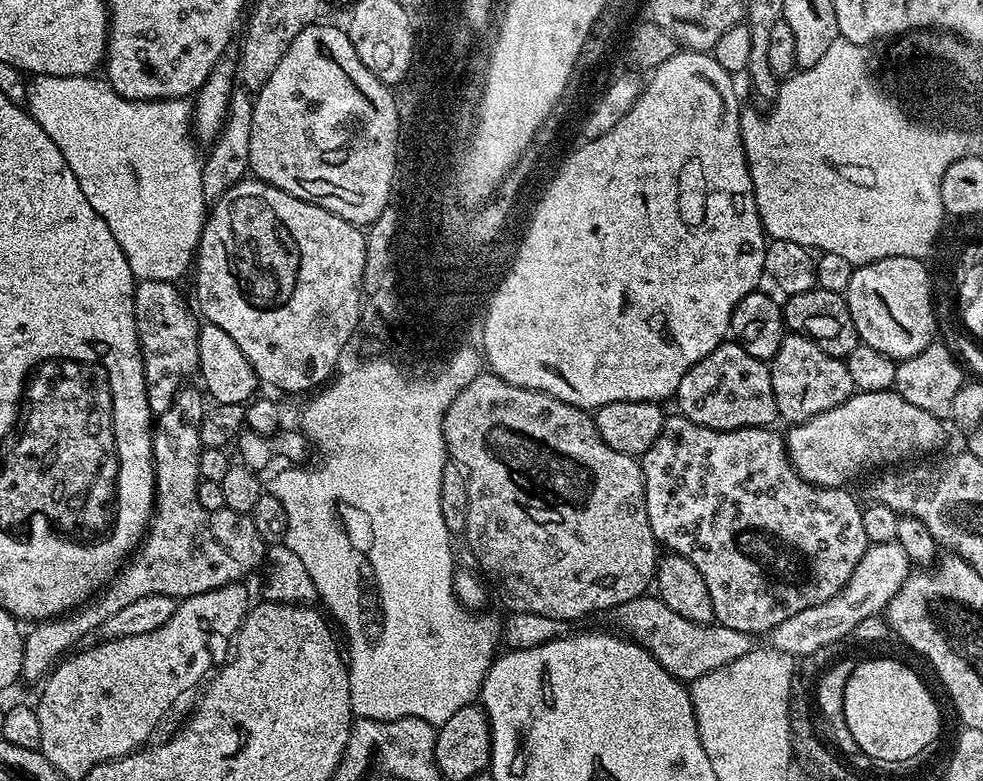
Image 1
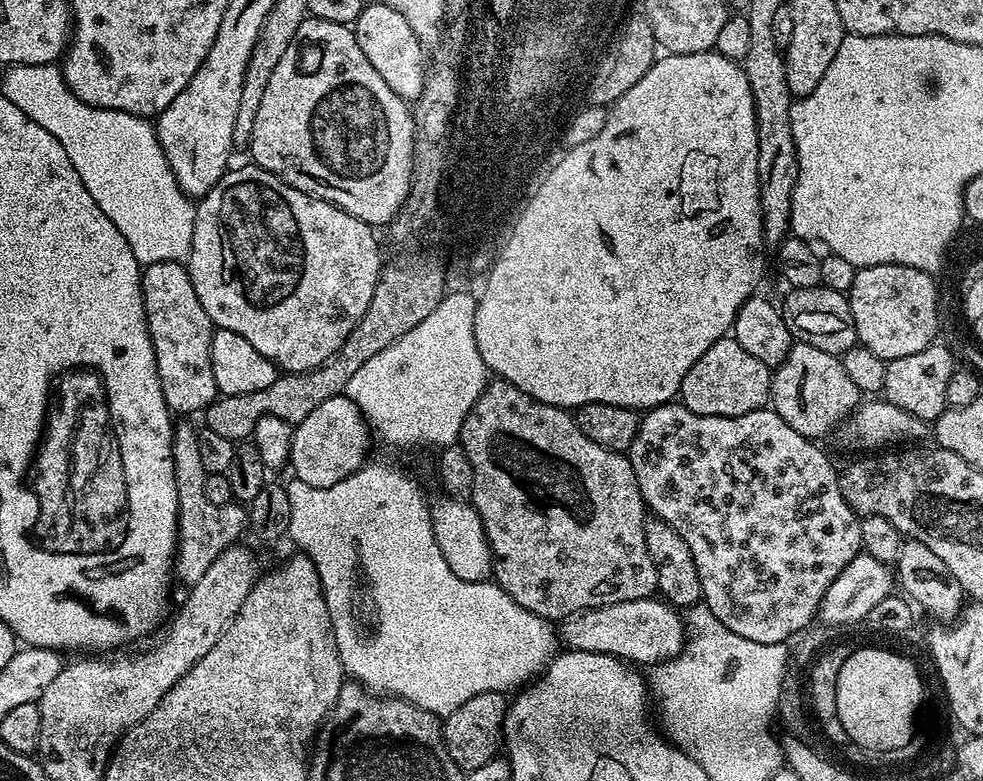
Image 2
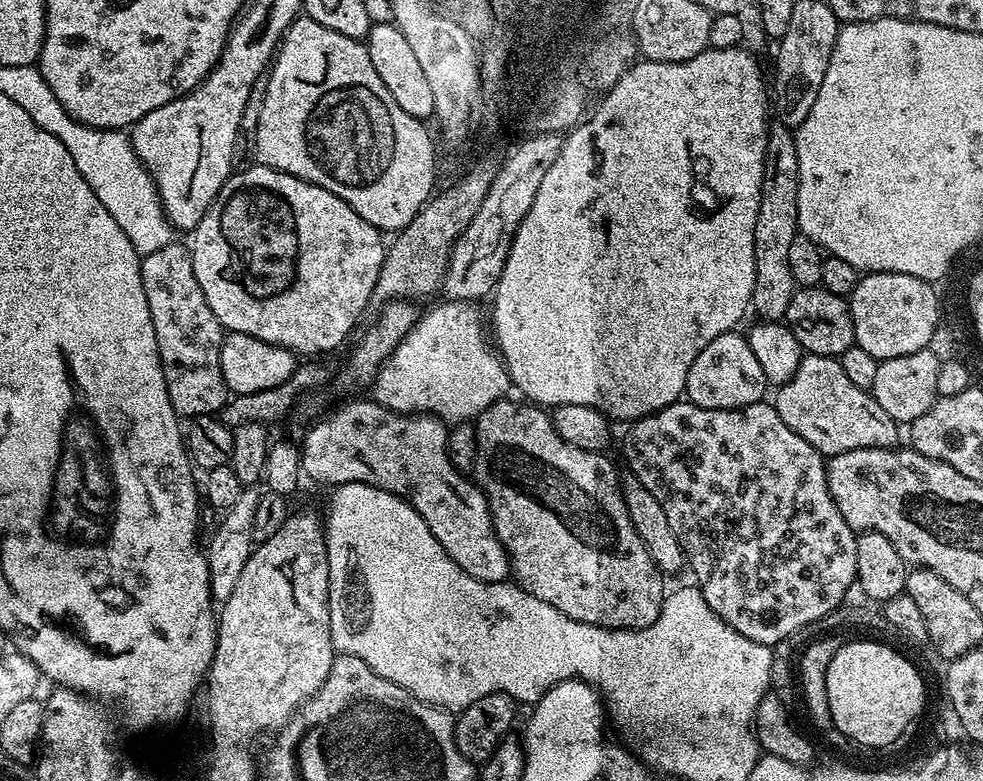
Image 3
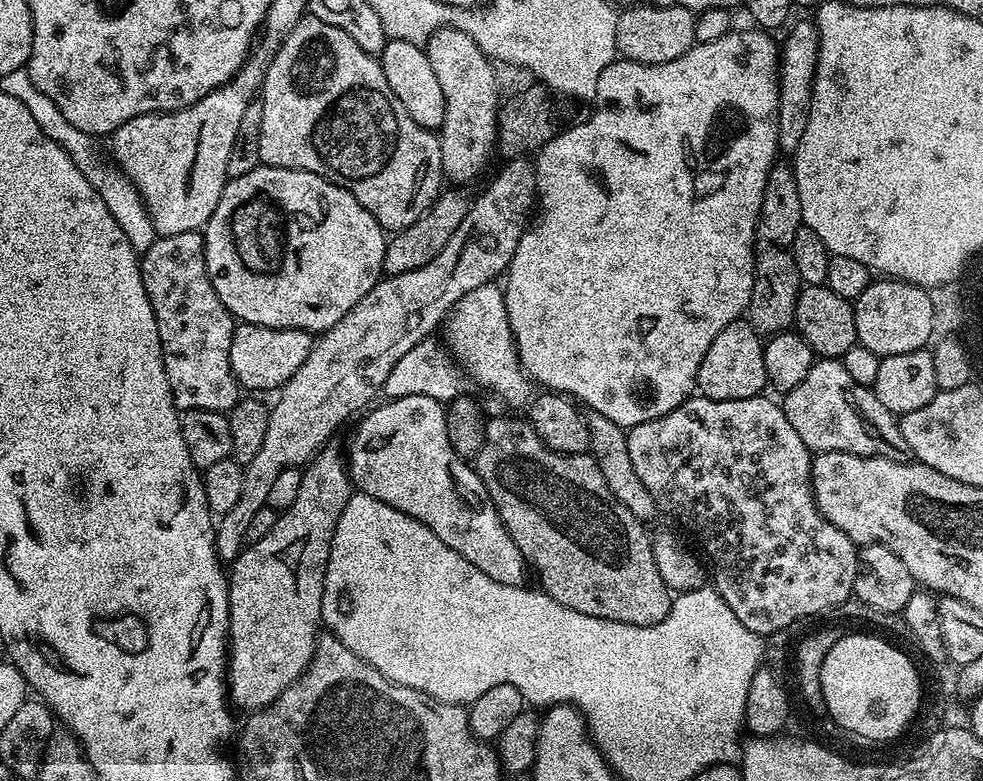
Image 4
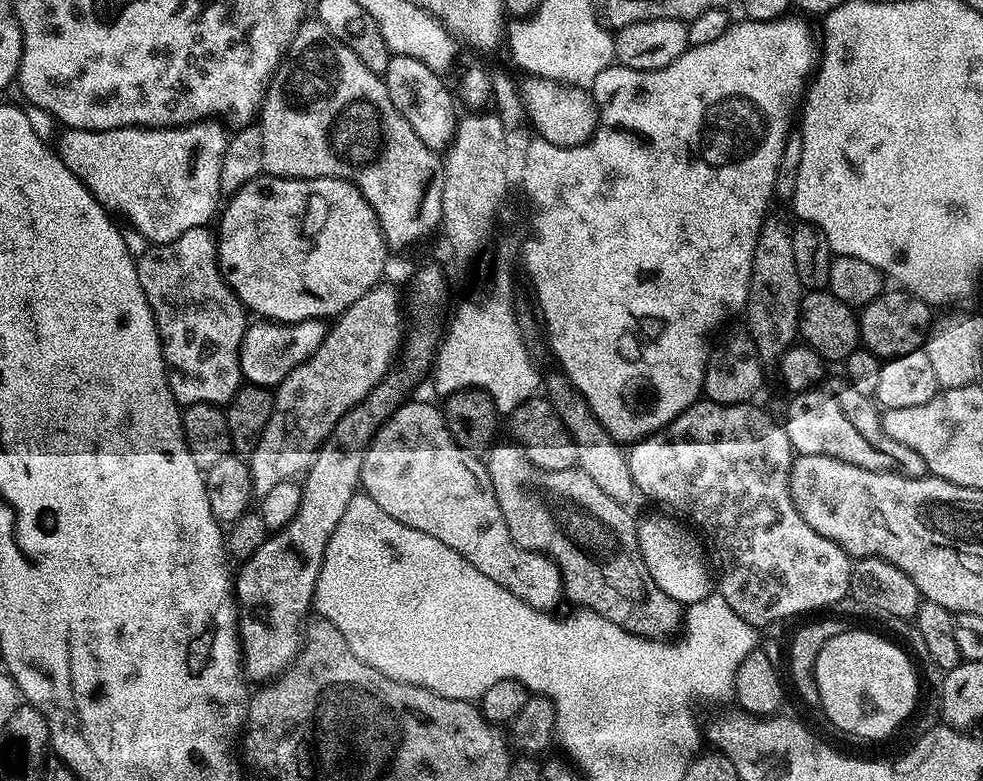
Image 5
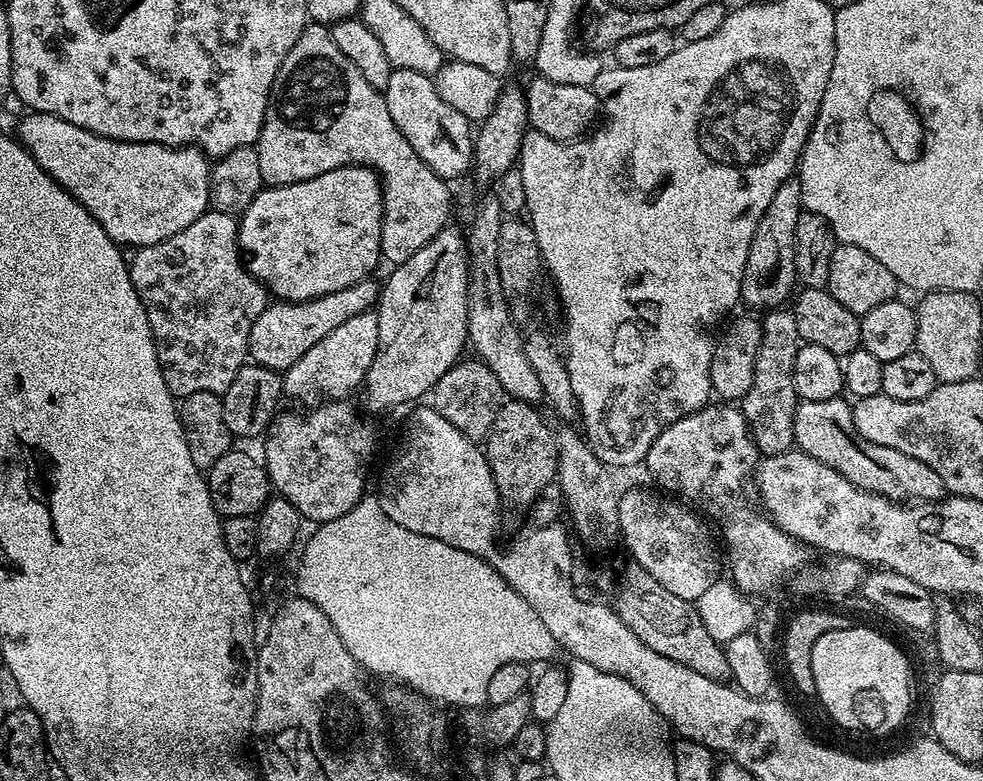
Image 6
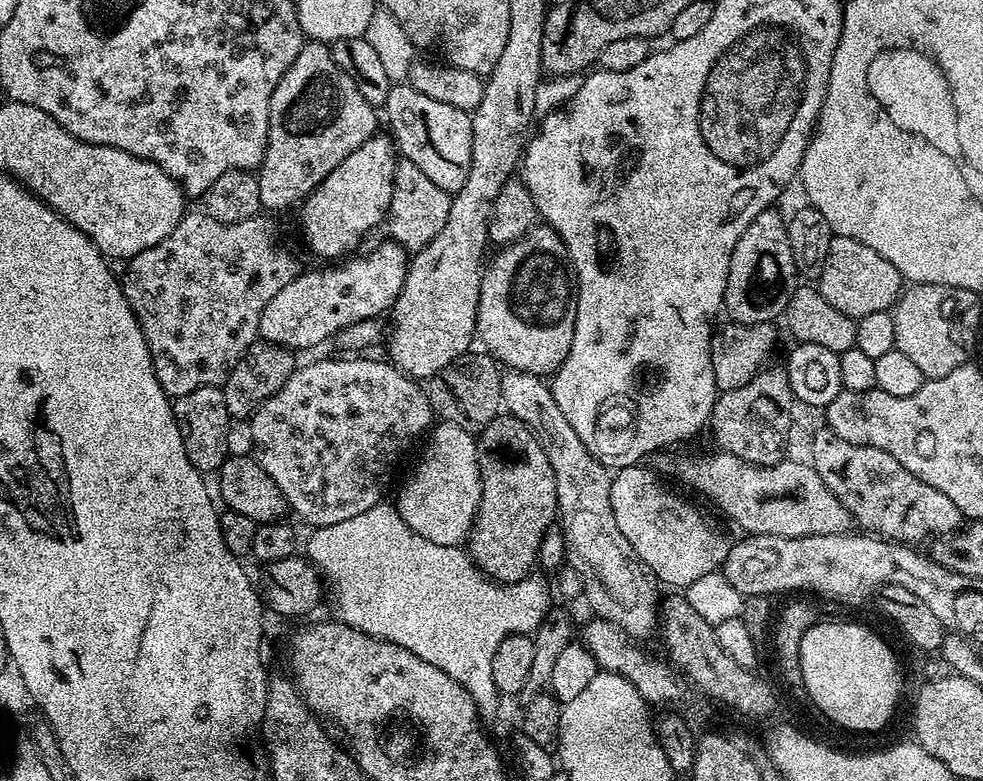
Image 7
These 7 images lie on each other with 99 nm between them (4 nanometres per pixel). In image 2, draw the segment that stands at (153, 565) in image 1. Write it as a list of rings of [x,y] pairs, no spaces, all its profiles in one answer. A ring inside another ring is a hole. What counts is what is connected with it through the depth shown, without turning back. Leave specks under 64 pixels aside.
[[[180,422],[172,429],[172,457],[174,478],[178,486],[178,531],[176,533],[176,558],[174,572],[184,586],[191,586],[210,570],[210,564],[222,550],[231,548],[241,539],[240,535],[249,527],[249,509],[243,503],[233,502],[214,506],[206,498],[206,478],[209,473],[202,466],[202,453],[198,451],[200,432],[192,429],[188,422]]]

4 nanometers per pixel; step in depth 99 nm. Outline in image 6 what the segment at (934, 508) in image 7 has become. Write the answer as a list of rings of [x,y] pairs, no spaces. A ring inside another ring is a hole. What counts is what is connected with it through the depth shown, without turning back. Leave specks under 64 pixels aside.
[[[800,400],[796,406],[794,414],[794,438],[796,439],[795,447],[806,453],[810,458],[818,458],[826,466],[838,470],[842,478],[846,478],[854,486],[862,490],[872,492],[875,496],[885,496],[888,500],[897,502],[935,502],[944,499],[946,489],[942,478],[926,466],[926,462],[918,462],[918,458],[910,458],[910,454],[902,454],[902,450],[890,450],[889,452],[864,452],[862,437],[856,433],[856,428],[836,428],[832,410],[824,406],[822,402],[810,402],[809,400]]]

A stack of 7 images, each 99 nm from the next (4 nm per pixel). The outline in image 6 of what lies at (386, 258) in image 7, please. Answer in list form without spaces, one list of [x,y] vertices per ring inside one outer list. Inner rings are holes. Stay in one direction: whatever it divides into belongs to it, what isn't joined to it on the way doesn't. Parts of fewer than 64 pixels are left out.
[[[372,278],[359,280],[346,290],[338,290],[334,294],[313,300],[269,303],[262,314],[258,314],[250,330],[248,354],[251,363],[272,368],[278,373],[294,366],[294,362],[298,362],[298,358],[302,358],[302,354],[306,354],[310,346],[322,342],[322,338],[330,334],[330,330],[335,330],[337,326],[342,326],[342,322],[354,318],[354,314],[369,311],[377,303],[378,284],[374,281]]]

